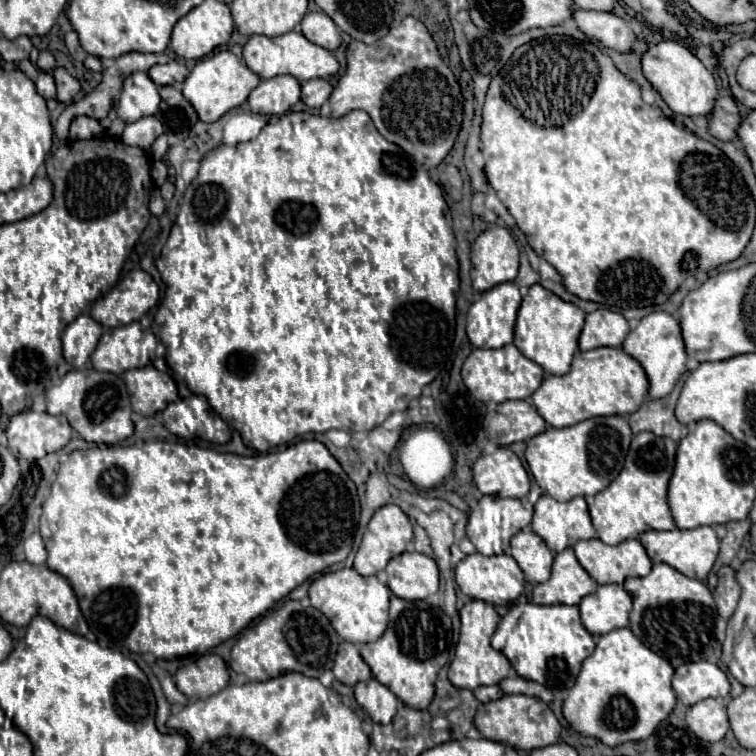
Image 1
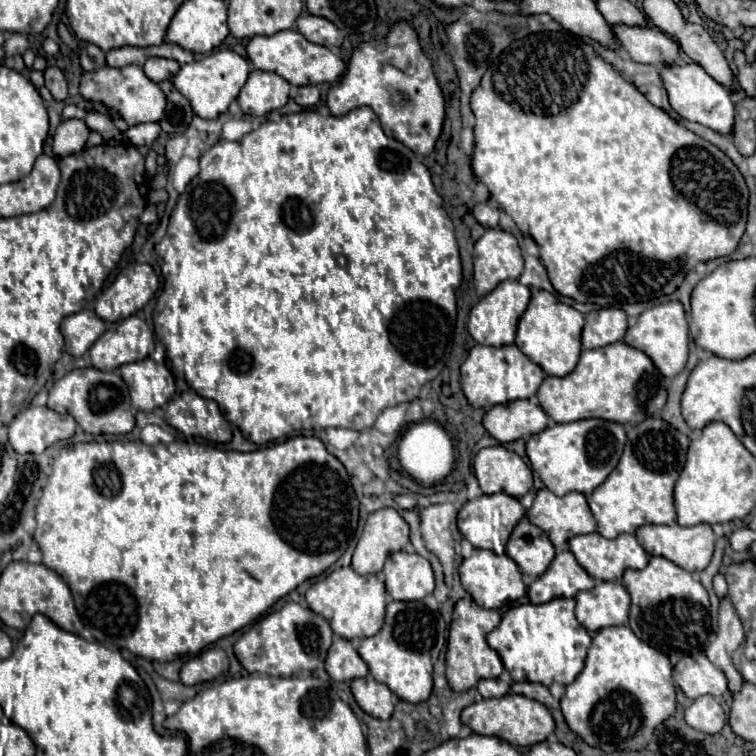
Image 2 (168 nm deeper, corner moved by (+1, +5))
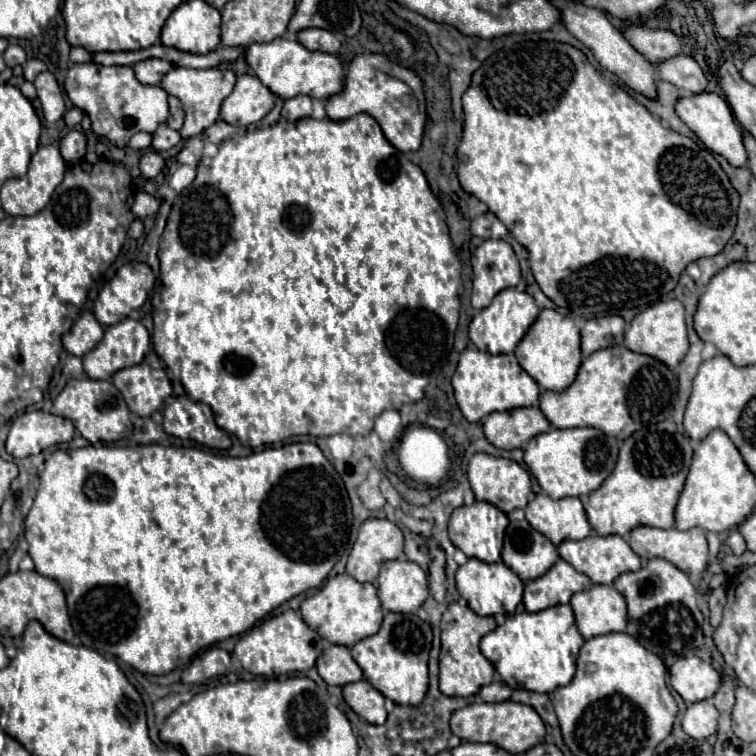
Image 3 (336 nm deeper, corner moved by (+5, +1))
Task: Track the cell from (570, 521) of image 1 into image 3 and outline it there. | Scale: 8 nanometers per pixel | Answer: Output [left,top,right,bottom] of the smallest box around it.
[525,492,591,546]

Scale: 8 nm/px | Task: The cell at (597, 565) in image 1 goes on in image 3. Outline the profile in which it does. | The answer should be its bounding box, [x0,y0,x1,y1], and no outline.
[559,534,641,584]

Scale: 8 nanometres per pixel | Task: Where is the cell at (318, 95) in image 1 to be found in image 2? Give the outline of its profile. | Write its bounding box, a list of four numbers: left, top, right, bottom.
[291,84,319,106]

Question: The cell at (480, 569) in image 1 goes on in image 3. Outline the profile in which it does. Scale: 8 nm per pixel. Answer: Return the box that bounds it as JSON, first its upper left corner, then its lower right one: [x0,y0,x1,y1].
[455,558,523,616]

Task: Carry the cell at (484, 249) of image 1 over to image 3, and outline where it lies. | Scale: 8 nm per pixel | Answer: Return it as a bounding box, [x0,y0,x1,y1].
[471,240,521,310]

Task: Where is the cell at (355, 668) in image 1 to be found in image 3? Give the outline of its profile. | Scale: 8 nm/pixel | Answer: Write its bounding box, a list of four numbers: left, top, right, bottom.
[315,646,363,686]

